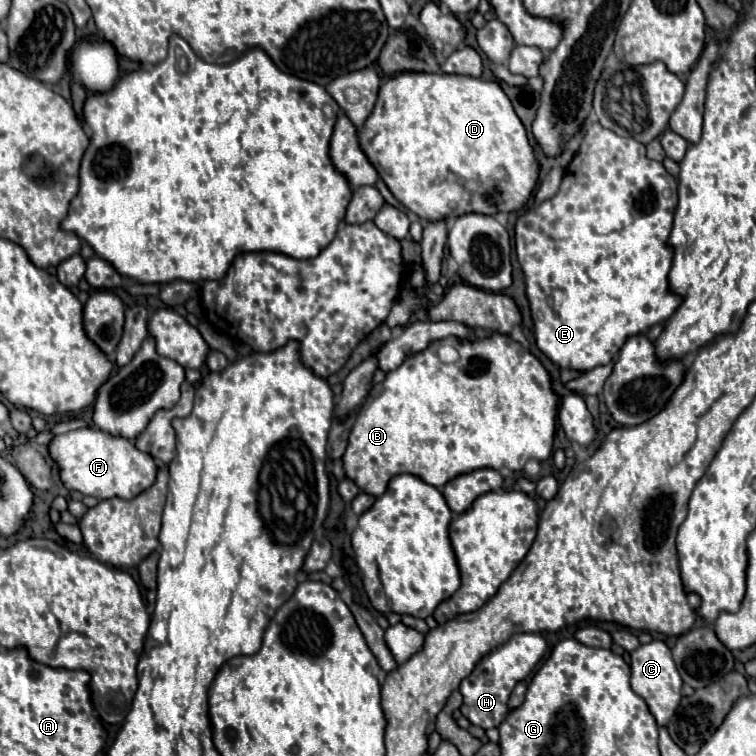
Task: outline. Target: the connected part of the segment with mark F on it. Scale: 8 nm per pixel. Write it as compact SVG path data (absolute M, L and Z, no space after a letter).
M93 426L53 436L49 442L49 456L57 464L59 478L67 490L77 490L99 500L115 496L135 498L139 492L147 490L157 476L157 464L147 452L137 450L135 444L125 438L109 436Z

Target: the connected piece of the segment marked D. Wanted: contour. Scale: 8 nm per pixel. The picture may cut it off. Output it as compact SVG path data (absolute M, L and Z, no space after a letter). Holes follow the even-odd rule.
M399 72L395 76L389 76L379 88L379 98L375 102L375 108L371 110L371 114L365 120L363 128L357 130L357 138L359 138L359 146L361 146L363 154L373 164L373 168L377 170L381 180L389 186L391 194L401 204L405 204L407 210L415 212L421 220L429 220L429 222L443 220L443 218L449 218L449 216L457 218L457 216L467 214L467 212L479 212L479 214L495 216L497 212L519 210L529 200L529 196L531 196L531 192L533 192L533 188L537 184L537 176L539 176L539 168L537 168L535 154L533 154L533 148L529 144L527 132L525 132L521 120L517 118L509 98L501 90L501 86L497 82L493 82L493 80L461 76L461 74L431 74L431 72ZM457 178L461 178L463 184L459 184Z

